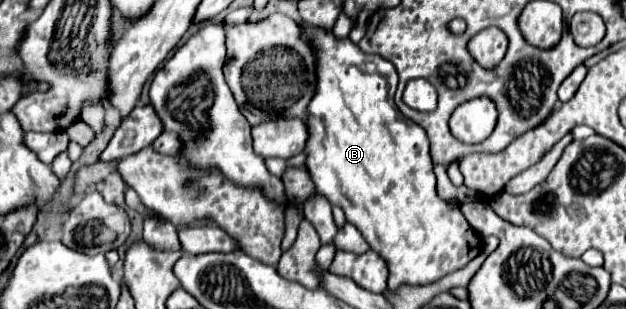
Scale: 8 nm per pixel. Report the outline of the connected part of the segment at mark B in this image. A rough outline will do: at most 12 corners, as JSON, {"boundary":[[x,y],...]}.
{"boundary":[[351,39],[317,51],[307,169],[383,255],[389,289],[481,251],[437,195],[397,73]]}

